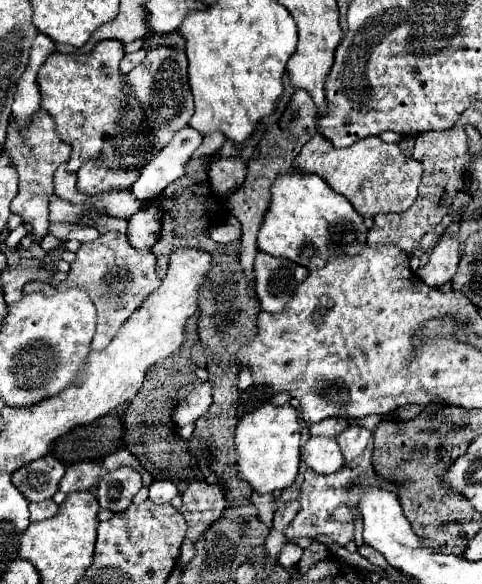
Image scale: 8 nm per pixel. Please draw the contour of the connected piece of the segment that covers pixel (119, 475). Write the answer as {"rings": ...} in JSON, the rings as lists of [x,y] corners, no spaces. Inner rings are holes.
{"rings":[[[122,466],[122,468],[110,470],[102,476],[98,484],[100,506],[112,512],[122,512],[130,506],[134,494],[140,488],[142,488],[142,476],[134,468]]]}

